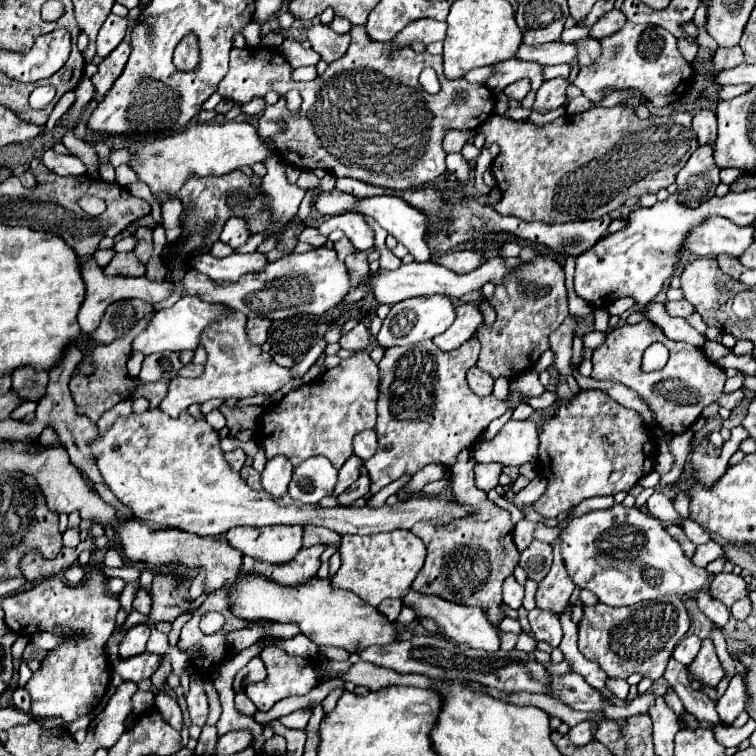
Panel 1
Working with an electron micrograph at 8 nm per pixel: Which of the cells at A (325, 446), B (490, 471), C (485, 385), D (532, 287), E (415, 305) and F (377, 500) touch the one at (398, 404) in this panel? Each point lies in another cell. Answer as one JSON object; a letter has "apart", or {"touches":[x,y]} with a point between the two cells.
{"A":{"touches":[377,396]},"B":"apart","C":{"touches":[469,386]},"D":{"touches":[479,350]},"E":{"touches":[409,344]},"F":{"touches":[392,482]}}

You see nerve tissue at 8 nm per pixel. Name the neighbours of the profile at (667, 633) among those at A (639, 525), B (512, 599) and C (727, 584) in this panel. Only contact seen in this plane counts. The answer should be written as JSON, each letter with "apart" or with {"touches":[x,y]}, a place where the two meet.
{"A":{"touches":[643,601]},"B":"apart","C":"apart"}

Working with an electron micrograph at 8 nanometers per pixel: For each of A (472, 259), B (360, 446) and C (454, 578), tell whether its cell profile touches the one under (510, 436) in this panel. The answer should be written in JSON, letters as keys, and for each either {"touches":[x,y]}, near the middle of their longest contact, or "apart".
{"A":"apart","B":"apart","C":{"touches":[472,456]}}

